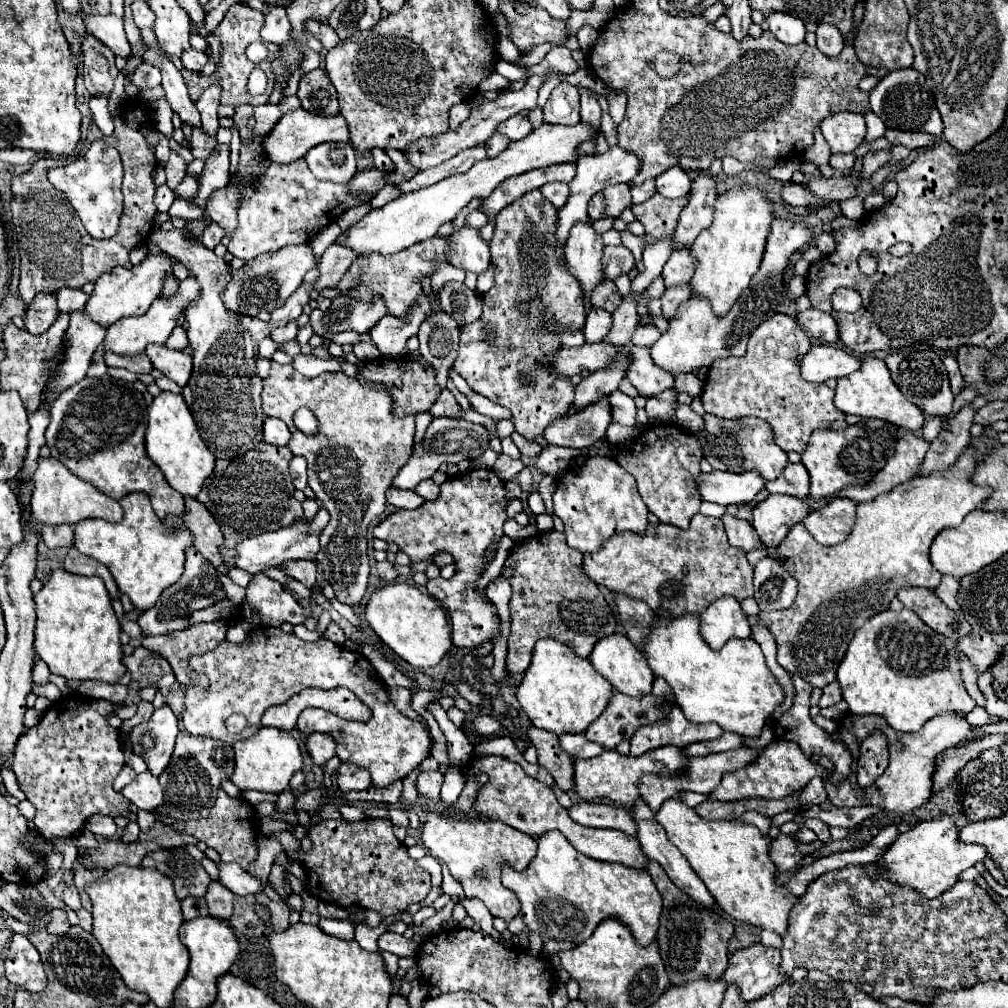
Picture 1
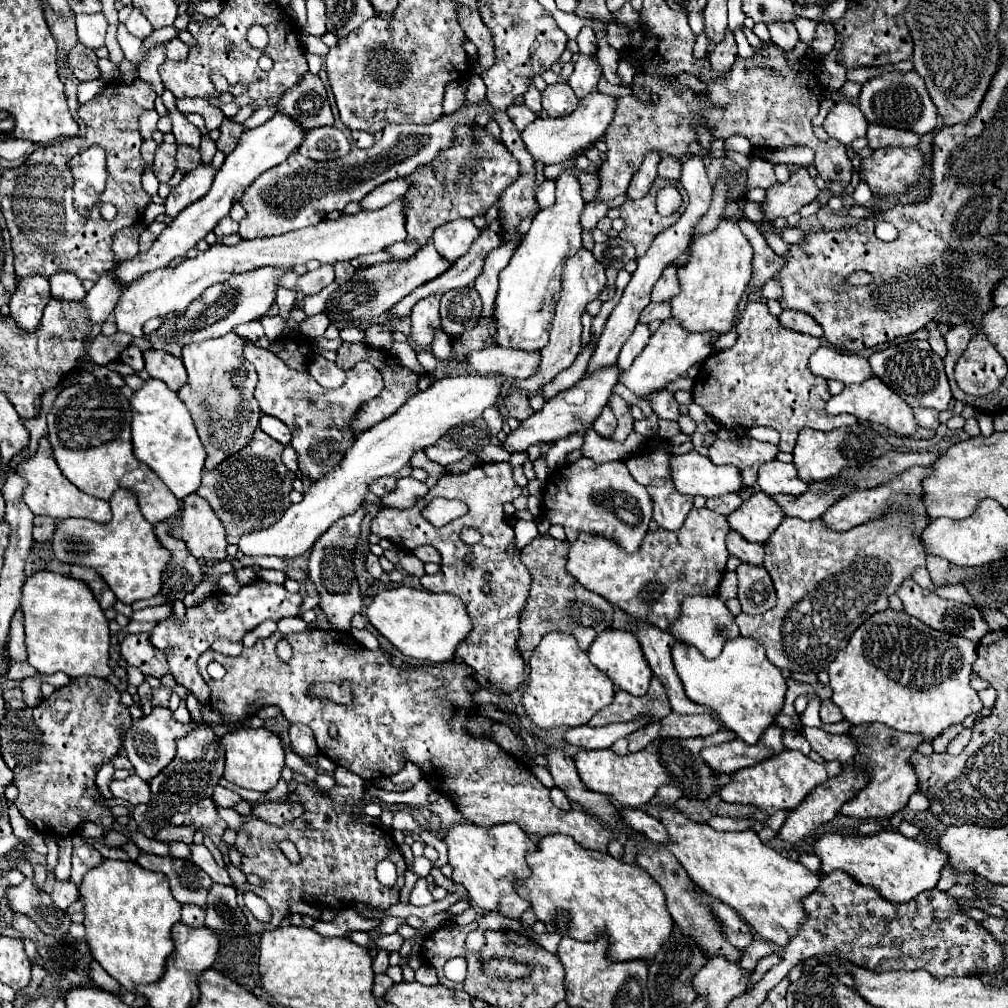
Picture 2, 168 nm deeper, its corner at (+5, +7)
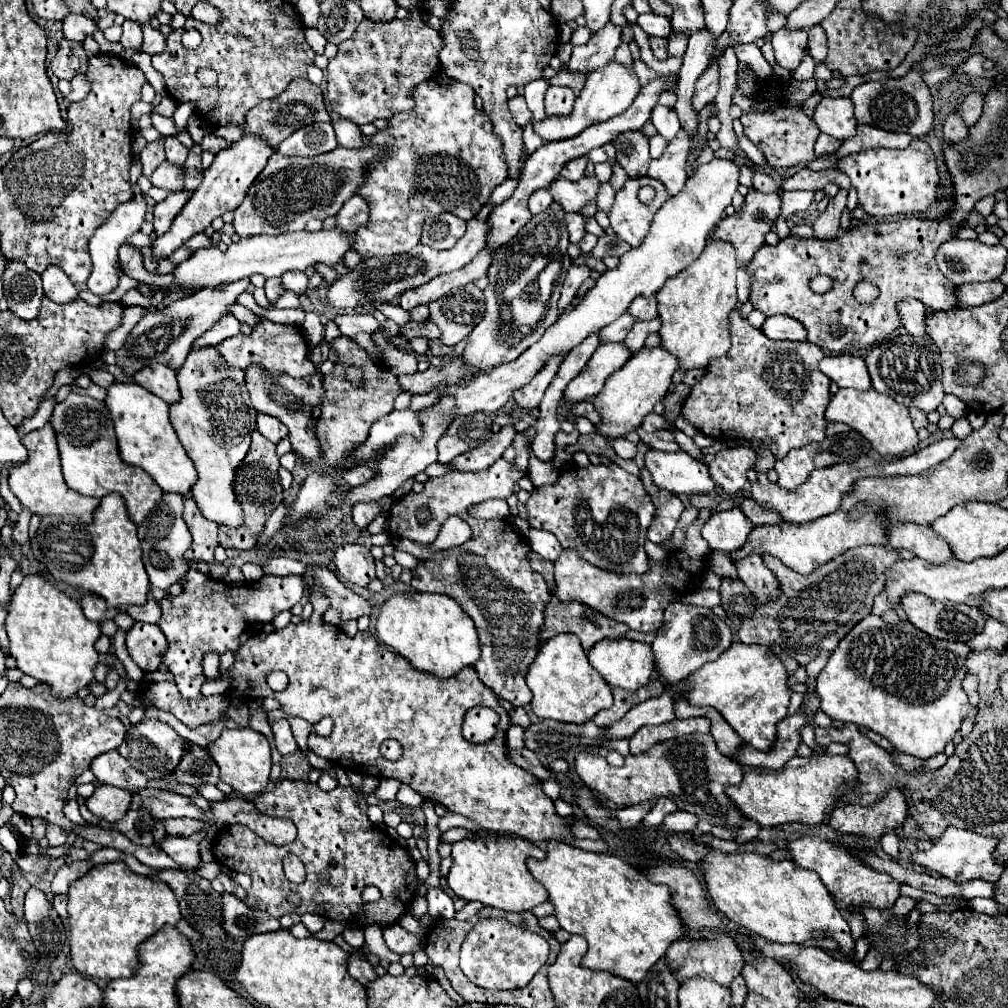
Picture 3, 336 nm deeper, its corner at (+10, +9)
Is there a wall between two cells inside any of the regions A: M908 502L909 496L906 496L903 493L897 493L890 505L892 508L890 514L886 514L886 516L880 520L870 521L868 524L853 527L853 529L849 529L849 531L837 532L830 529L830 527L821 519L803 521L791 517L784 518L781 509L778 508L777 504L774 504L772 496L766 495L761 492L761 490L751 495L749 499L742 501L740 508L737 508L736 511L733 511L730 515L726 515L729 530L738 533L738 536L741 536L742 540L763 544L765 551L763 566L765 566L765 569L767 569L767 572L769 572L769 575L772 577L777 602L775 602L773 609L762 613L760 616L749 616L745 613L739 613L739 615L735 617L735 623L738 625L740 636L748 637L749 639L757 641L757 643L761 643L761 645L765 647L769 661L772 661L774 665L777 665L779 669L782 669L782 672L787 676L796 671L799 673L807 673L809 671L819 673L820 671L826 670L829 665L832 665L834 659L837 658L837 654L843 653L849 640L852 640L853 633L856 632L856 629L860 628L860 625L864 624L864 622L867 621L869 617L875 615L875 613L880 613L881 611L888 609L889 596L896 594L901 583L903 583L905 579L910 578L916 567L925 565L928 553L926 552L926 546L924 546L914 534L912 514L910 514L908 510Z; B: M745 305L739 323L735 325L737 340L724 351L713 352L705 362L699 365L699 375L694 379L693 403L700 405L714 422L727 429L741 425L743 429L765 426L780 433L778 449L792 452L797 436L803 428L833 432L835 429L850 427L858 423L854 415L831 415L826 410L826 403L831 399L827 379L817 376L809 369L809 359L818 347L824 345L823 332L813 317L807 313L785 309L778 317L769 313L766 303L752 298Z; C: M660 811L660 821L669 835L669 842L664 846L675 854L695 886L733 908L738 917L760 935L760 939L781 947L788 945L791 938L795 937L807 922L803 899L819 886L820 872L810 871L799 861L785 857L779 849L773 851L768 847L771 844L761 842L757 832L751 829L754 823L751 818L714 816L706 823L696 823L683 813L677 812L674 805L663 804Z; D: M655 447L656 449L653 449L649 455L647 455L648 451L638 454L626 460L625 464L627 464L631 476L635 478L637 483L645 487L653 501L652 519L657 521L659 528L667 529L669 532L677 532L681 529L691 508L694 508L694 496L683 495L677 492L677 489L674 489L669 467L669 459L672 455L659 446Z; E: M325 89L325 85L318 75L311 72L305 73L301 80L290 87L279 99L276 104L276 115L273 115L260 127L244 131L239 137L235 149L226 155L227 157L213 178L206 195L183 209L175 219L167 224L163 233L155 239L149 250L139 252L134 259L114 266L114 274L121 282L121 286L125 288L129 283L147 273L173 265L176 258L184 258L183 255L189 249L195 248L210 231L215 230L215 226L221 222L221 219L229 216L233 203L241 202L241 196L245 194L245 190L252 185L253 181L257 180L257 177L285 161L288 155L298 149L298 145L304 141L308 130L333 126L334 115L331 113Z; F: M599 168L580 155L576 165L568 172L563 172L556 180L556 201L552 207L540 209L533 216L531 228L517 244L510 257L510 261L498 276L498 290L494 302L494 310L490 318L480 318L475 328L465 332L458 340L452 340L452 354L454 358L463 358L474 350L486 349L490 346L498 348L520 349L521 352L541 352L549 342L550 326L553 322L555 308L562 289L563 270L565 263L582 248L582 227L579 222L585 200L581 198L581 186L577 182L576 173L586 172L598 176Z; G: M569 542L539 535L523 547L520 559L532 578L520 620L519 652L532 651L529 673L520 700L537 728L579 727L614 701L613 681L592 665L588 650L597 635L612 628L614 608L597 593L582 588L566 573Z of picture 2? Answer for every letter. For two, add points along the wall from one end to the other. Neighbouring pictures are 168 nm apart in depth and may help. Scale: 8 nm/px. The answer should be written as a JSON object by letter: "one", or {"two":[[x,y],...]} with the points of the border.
{"A":{"two":[[783,517],[776,528],[761,543]]},"B":{"two":[[776,317],[777,322],[784,328],[822,339]]},"C":{"two":[[706,822],[719,831],[740,831],[748,827],[750,829]]},"D":"one","E":{"two":[[276,114],[281,112],[307,130]]},"F":{"two":[[492,315],[494,329],[491,336],[495,344]]},"G":{"two":[[532,652],[536,645],[551,631],[570,634],[578,645],[587,652]]}}

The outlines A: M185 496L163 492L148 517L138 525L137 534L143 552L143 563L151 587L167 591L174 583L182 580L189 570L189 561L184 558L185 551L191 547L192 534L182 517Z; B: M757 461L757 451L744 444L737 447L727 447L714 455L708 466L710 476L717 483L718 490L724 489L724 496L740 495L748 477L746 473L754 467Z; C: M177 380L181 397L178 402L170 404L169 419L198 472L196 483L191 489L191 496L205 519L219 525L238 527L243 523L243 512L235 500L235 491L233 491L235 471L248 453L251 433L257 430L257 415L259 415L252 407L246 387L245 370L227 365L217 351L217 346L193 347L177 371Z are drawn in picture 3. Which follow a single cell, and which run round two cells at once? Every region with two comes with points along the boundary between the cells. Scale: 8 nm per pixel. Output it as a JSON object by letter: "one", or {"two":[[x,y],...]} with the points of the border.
{"A":"one","B":"one","C":"one"}

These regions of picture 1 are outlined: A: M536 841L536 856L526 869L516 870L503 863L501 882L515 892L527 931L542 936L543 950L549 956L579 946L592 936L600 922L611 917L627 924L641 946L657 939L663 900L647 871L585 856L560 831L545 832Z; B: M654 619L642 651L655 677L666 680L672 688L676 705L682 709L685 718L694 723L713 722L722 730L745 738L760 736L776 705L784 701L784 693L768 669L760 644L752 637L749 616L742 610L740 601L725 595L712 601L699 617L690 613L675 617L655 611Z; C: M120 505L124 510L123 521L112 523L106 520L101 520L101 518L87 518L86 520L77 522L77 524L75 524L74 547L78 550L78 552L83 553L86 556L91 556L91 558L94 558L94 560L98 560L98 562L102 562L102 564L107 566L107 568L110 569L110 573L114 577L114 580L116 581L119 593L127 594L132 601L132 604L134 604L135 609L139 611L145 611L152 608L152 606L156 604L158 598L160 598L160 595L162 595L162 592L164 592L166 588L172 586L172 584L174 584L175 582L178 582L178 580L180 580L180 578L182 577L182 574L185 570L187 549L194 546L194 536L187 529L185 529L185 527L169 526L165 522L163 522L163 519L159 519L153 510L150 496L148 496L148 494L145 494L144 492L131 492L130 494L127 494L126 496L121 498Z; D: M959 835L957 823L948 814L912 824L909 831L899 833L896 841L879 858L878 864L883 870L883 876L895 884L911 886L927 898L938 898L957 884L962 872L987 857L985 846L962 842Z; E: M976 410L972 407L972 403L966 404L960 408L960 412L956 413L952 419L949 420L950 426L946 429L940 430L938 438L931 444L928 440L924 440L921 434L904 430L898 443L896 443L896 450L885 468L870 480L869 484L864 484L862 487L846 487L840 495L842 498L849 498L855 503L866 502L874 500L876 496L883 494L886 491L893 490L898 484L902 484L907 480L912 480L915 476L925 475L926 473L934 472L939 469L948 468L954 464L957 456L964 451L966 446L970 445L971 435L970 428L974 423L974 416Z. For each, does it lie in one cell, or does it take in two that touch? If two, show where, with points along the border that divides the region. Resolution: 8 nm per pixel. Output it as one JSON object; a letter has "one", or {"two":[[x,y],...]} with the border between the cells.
{"A":"one","B":{"two":[[699,617],[699,630],[711,647],[719,648],[731,637],[751,636]]},"C":"one","D":"one","E":{"two":[[930,444],[921,462],[920,473]]}}

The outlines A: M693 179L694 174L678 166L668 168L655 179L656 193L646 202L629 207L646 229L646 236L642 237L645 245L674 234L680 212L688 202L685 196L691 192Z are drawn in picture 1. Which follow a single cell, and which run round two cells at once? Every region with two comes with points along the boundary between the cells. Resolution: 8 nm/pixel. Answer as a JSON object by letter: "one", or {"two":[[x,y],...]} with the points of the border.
{"A":{"two":[[656,193],[671,198],[684,197]]}}

